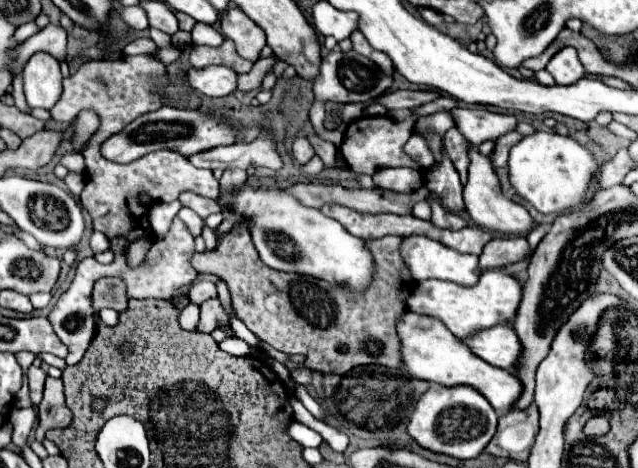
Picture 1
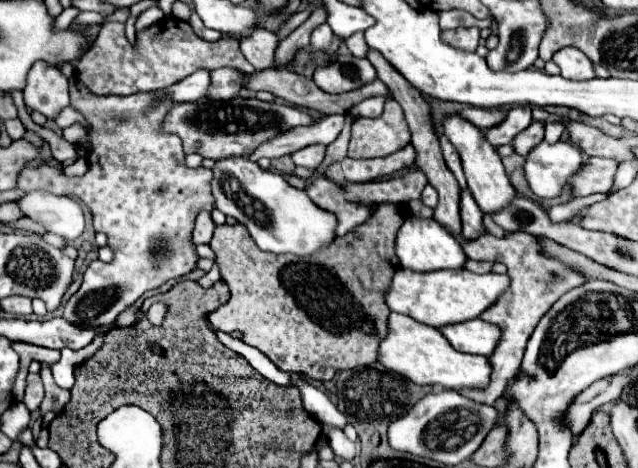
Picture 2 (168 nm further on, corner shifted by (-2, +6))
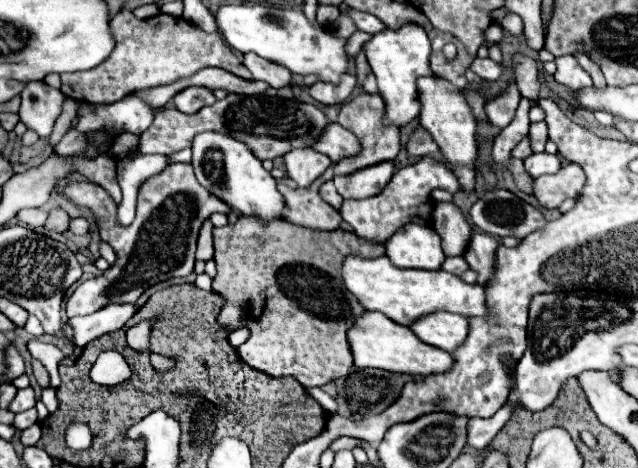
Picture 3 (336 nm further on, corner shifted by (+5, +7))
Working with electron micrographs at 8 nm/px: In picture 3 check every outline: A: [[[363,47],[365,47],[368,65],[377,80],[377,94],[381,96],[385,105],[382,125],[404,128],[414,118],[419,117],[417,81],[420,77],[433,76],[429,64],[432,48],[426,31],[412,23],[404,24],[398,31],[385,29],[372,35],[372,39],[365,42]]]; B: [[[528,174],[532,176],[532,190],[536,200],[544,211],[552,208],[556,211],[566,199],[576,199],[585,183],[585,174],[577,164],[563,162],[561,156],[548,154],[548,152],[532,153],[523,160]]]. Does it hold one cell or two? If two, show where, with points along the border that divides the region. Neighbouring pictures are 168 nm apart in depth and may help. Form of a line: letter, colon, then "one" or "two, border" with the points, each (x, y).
A: one
B: two, border (564, 162), (555, 173), (543, 174), (533, 178)

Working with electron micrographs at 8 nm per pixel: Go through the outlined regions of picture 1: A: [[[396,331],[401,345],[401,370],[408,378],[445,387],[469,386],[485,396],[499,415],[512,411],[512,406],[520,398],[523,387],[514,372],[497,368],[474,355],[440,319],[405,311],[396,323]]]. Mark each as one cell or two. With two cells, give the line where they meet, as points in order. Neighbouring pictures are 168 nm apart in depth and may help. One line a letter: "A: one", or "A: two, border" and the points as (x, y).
A: one

